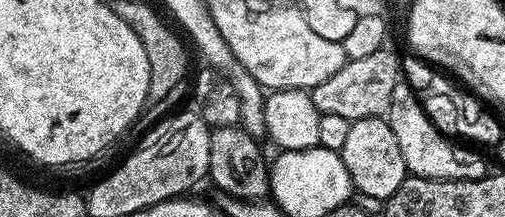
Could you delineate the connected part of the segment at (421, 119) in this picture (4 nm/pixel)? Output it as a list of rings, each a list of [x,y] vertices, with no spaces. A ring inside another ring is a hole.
[[[400,79],[396,83],[384,120],[392,127],[396,143],[400,143],[400,155],[404,155],[407,174],[441,181],[479,181],[487,176],[485,159],[470,149],[457,149],[453,140],[429,121],[419,94],[407,80]]]

